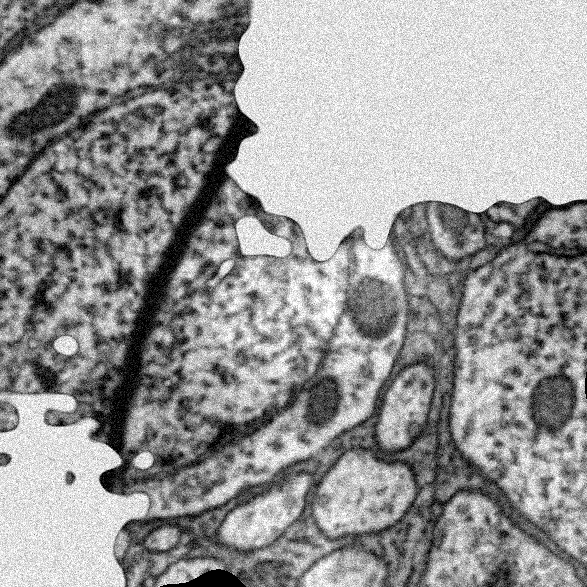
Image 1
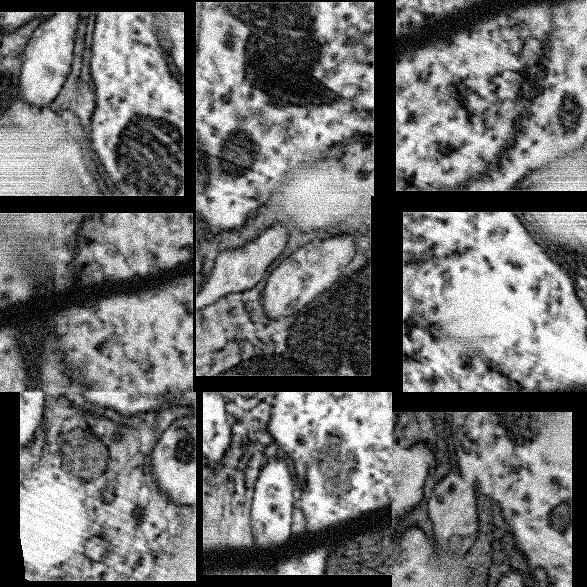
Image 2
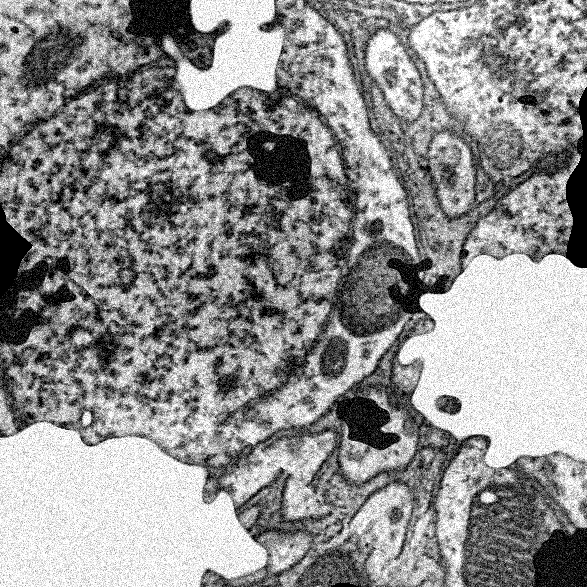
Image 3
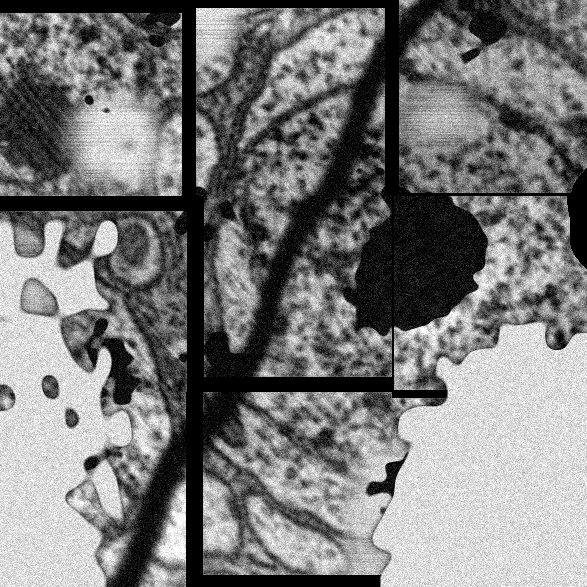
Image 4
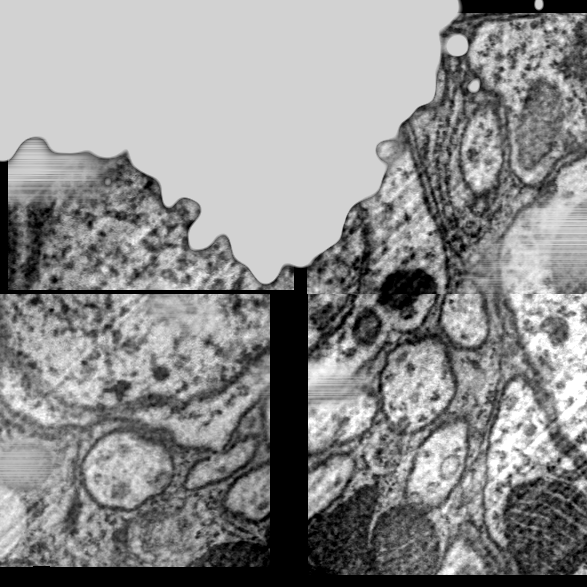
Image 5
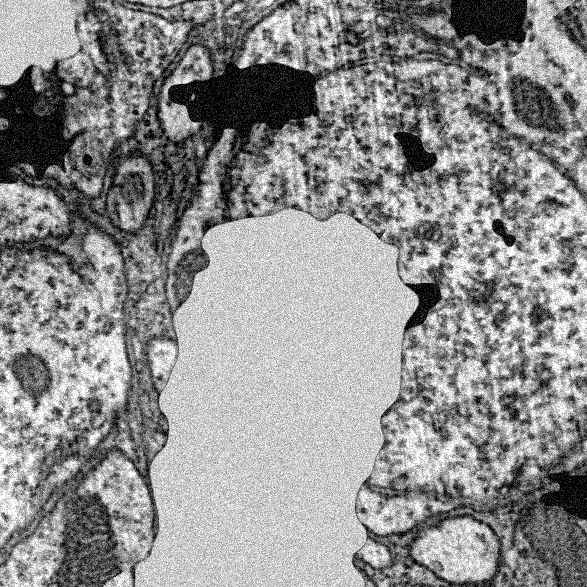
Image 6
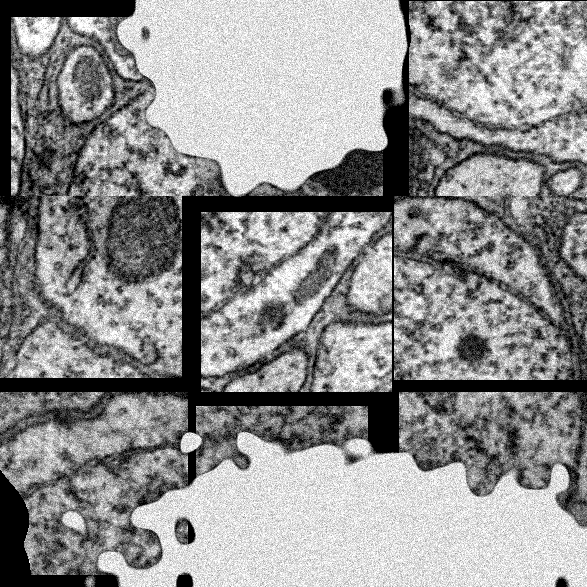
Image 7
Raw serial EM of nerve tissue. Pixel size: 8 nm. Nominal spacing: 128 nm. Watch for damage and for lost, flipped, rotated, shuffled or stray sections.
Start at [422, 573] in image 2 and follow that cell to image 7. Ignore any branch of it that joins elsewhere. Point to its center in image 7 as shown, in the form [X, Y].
[358, 366]

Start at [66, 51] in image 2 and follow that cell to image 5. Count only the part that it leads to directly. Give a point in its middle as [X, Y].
[438, 468]

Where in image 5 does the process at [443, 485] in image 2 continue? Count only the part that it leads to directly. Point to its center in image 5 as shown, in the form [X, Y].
[465, 320]

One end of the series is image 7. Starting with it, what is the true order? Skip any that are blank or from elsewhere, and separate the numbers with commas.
7, 4, 1, 6, 3, 5, 2

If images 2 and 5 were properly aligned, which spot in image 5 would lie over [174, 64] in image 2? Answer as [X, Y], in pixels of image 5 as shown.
[578, 437]

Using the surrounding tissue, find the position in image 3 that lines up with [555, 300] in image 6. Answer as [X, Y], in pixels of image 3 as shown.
[33, 298]

